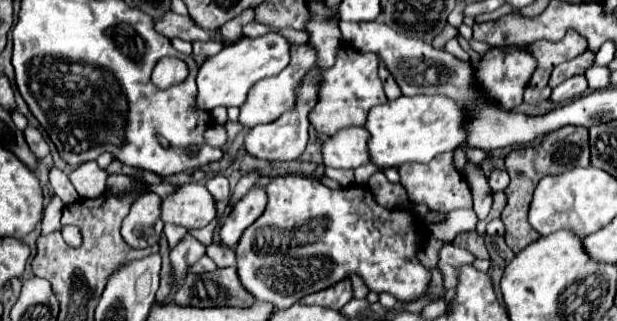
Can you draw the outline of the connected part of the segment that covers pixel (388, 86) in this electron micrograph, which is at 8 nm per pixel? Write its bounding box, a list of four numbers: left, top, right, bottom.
[378,60,402,100]

